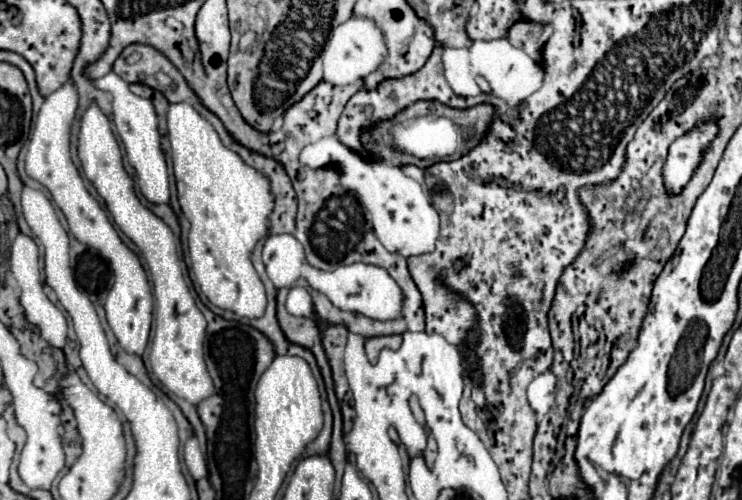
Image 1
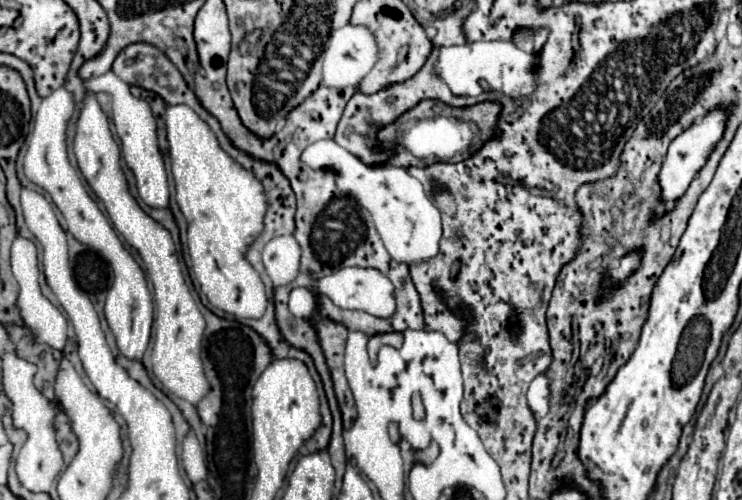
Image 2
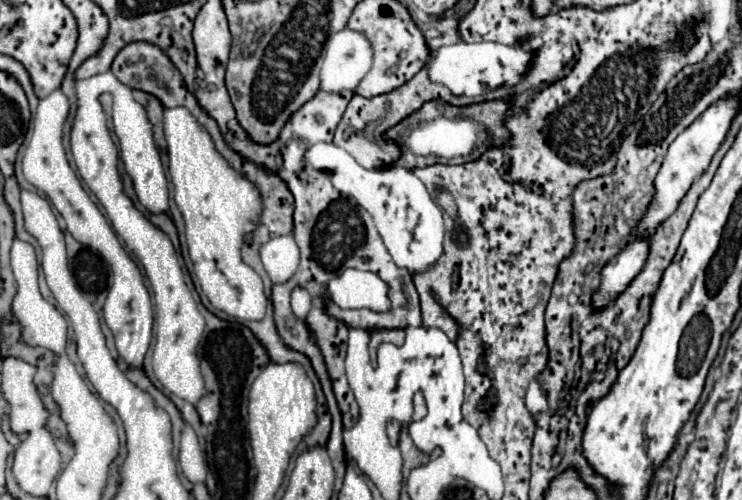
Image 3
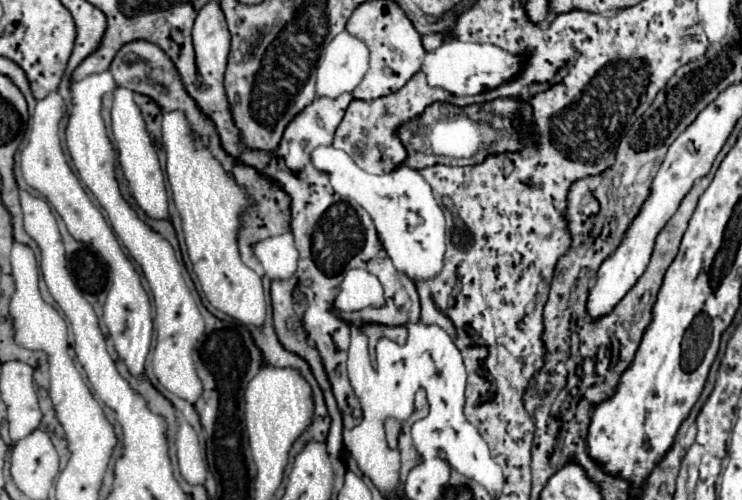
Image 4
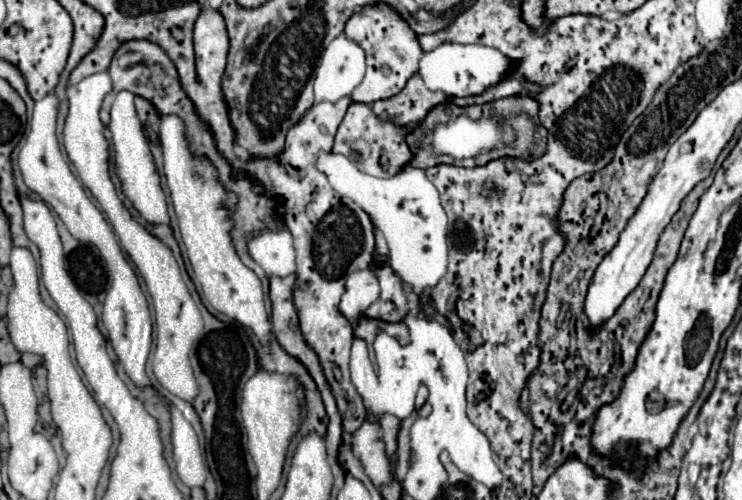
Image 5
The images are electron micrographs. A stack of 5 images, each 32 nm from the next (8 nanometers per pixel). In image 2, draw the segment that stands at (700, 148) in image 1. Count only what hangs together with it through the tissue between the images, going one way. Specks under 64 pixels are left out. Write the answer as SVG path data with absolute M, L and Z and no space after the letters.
M712 110L702 118L702 122L694 122L686 132L682 132L670 144L668 156L666 156L666 160L662 164L662 170L660 170L660 186L662 186L662 198L664 198L662 210L672 210L674 208L674 202L686 192L686 188L690 186L690 182L694 180L698 170L706 164L708 154L714 150L714 144L724 134L724 122L726 122L726 112L724 110Z

